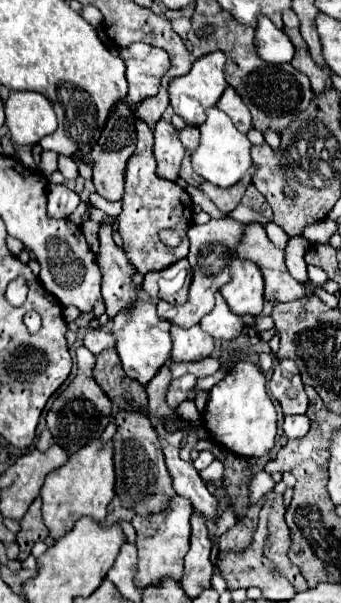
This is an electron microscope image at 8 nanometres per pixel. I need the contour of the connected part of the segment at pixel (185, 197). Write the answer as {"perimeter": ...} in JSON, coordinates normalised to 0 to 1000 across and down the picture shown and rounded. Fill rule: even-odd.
{"perimeter":[[[402,202],[402,249],[372,269],[367,285],[367,322],[361,322],[361,348],[343,358],[343,385],[361,395],[361,415],[378,434],[396,441],[408,454],[431,454],[443,448],[478,448],[513,438],[531,428],[548,428],[554,398],[548,381],[566,365],[566,335],[554,345],[554,322],[513,302],[460,295],[455,262],[449,262],[449,219],[419,206]],[[472,381],[513,381],[531,391],[531,408],[513,415],[484,408],[466,398]]]}

